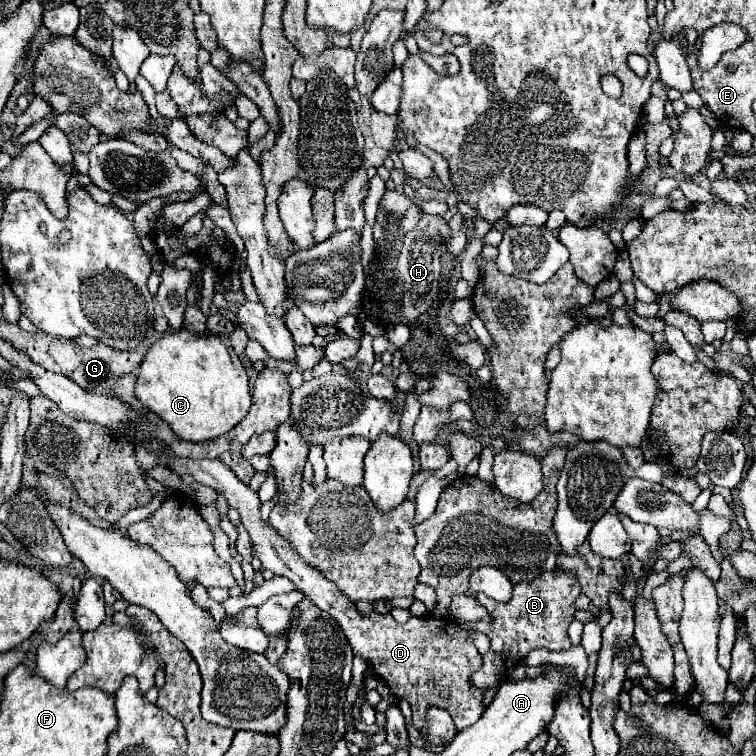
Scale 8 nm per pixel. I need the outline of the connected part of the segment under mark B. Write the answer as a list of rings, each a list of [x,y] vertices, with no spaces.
[[[553,570],[545,572],[535,580],[517,582],[513,588],[513,598],[509,602],[497,602],[483,594],[477,594],[477,602],[491,616],[491,632],[487,634],[491,640],[491,648],[483,654],[483,666],[471,676],[473,688],[497,688],[503,680],[507,680],[509,672],[521,664],[527,654],[535,648],[547,650],[565,650],[571,646],[567,636],[567,626],[575,614],[575,598],[581,594],[581,586],[575,574]]]

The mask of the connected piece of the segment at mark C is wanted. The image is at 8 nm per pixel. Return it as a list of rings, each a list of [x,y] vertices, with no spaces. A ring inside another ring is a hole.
[[[185,328],[179,332],[165,334],[147,350],[137,372],[135,396],[139,398],[143,408],[157,414],[171,426],[171,430],[179,438],[189,442],[205,442],[229,432],[235,424],[239,424],[239,420],[243,420],[243,416],[249,412],[251,406],[249,378],[239,356],[233,352],[229,338],[211,334],[199,336]]]

